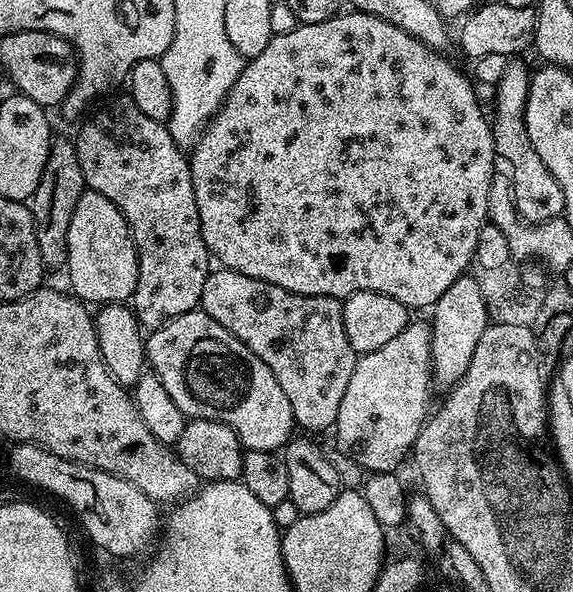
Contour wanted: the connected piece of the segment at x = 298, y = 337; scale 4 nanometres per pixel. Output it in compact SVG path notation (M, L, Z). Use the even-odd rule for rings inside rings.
M224 267L214 268L207 275L199 306L202 313L211 315L215 323L227 327L231 335L244 341L252 353L259 355L259 359L271 367L271 375L279 379L279 387L283 387L283 395L287 395L287 403L291 403L294 422L300 428L302 425L306 429L302 430L309 435L317 435L313 433L321 433L324 429L332 430L336 426L339 403L343 403L343 394L347 392L347 383L359 356L347 339L341 307L342 302L336 297L299 295L295 291L275 287L275 283L251 279L251 275Z

